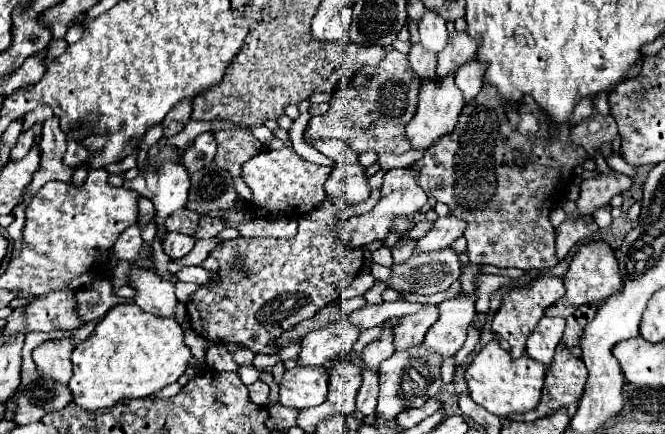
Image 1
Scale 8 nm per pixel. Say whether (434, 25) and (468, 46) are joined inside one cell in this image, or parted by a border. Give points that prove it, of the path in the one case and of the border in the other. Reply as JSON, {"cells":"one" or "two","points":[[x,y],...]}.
{"cells":"two","points":[[436,55],[440,53],[440,51],[443,51],[445,49],[445,46],[448,44],[449,35]]}

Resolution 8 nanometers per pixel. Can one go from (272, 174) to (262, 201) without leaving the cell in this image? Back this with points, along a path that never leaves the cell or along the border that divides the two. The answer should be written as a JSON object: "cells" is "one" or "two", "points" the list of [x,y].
{"cells":"one","points":[[268,188]]}

